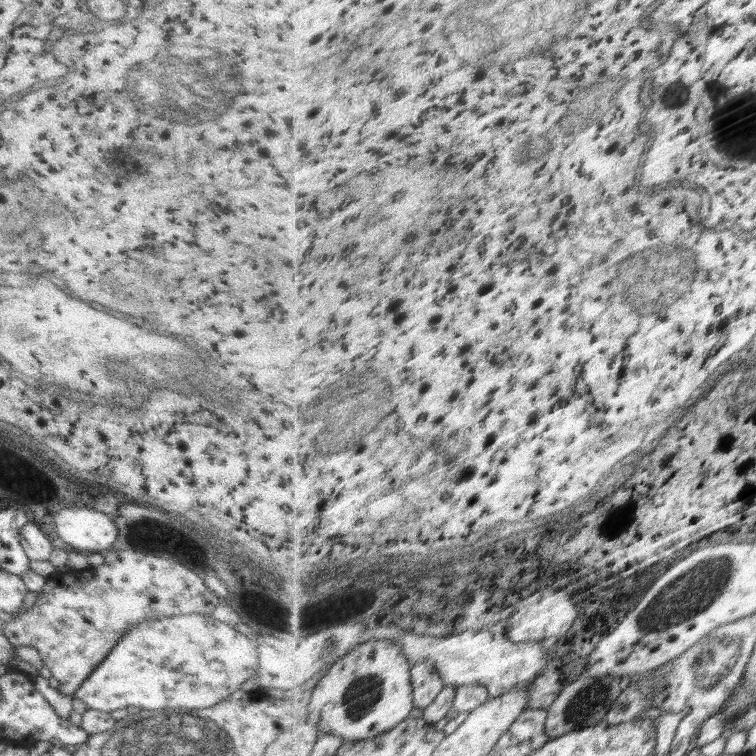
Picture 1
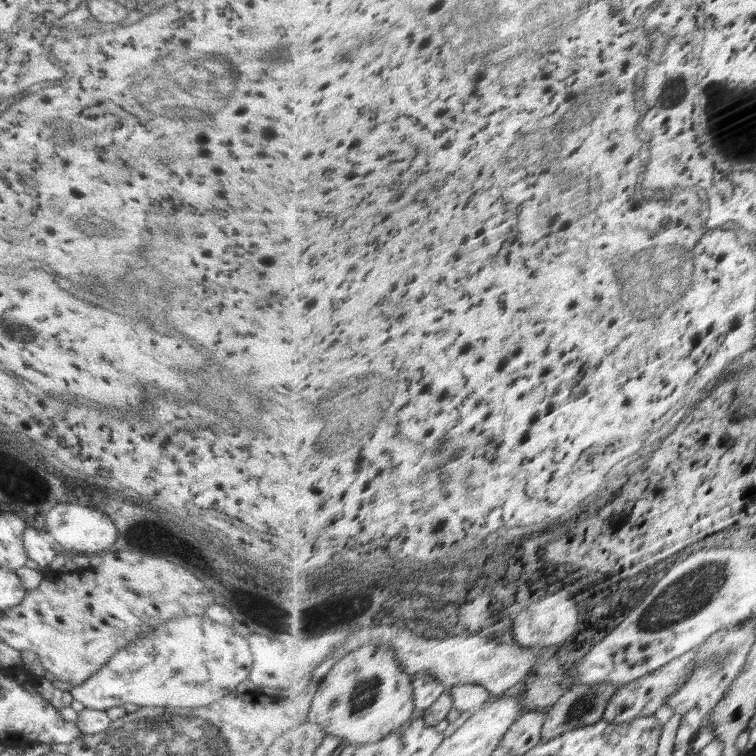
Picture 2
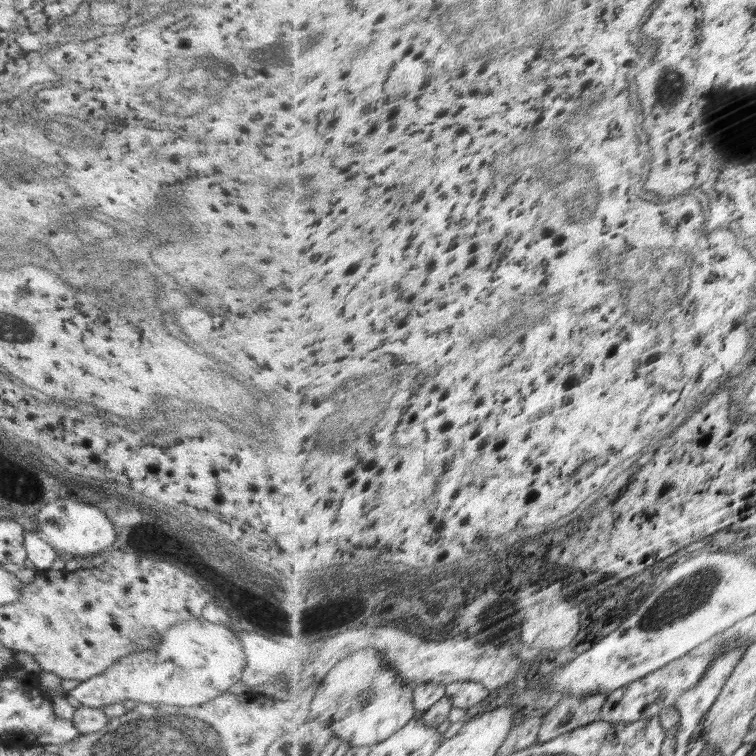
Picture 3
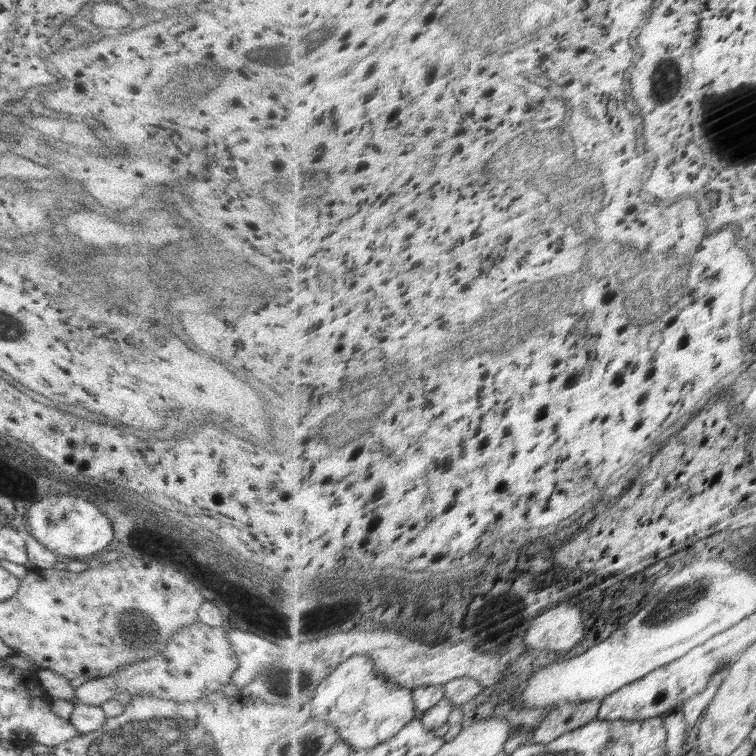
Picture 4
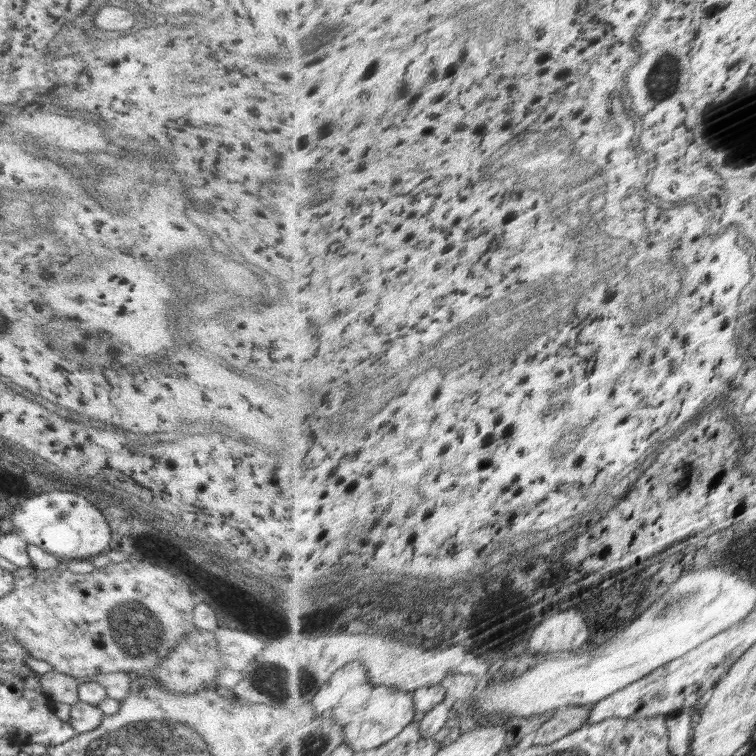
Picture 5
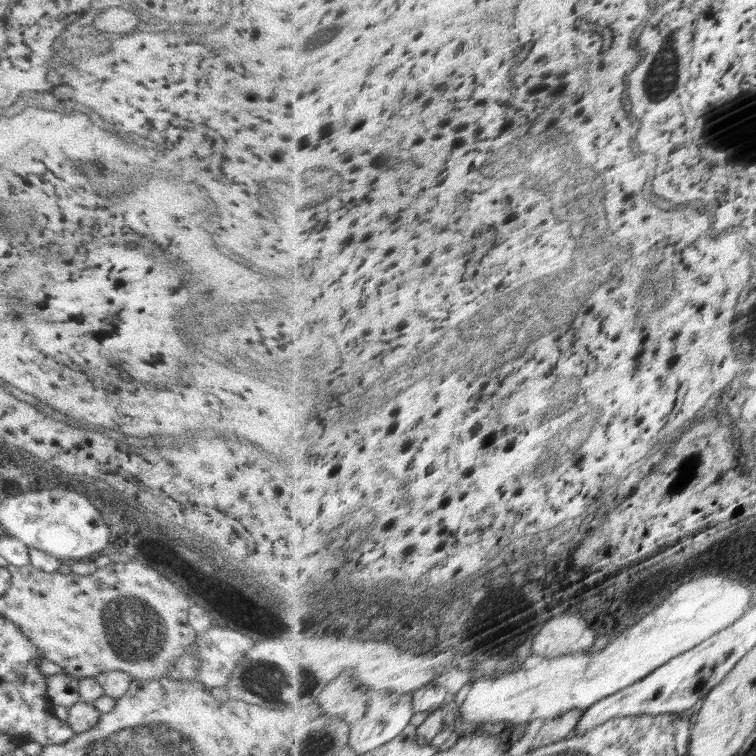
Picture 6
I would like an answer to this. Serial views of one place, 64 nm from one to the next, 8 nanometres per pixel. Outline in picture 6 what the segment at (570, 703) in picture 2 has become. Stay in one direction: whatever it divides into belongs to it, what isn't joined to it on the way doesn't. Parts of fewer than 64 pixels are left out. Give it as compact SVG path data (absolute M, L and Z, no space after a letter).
M572 710L558 718L554 718L554 720L546 721L546 724L535 736L532 744L534 748L531 747L531 749L556 744L558 741L568 738L575 732L580 720L584 718L584 713L586 713L586 710Z

